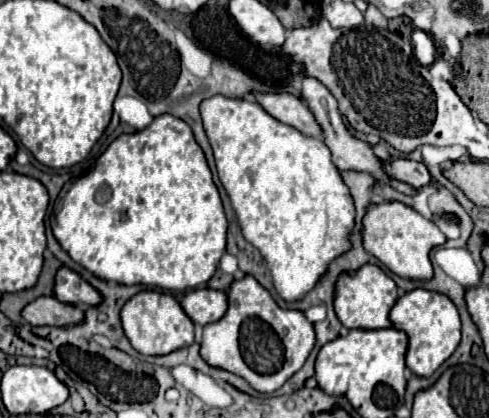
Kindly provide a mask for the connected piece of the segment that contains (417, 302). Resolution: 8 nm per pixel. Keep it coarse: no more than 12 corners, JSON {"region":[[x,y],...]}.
{"region":[[415,288],[389,312],[407,332],[407,368],[431,376],[457,348],[461,322],[439,292]]}

